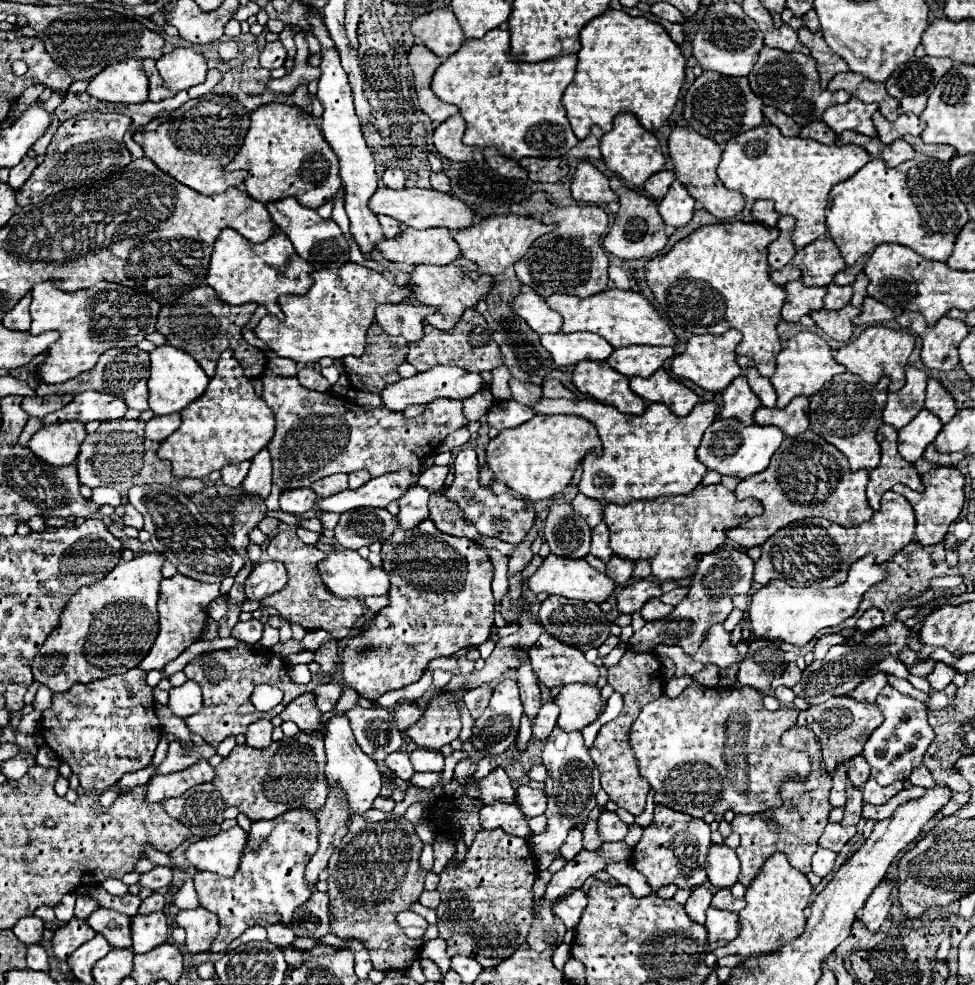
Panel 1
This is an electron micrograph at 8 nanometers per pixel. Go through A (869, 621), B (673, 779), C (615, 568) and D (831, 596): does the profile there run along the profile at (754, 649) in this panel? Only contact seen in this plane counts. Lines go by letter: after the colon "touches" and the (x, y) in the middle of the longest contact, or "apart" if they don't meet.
A: apart
B: touches (751, 687)
C: apart
D: touches (763, 638)

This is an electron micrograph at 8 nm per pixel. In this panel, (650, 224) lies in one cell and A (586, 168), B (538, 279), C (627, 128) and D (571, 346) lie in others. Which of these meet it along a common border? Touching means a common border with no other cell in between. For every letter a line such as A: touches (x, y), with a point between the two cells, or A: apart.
A: touches (613, 190)
B: touches (603, 246)
C: touches (624, 182)
D: apart

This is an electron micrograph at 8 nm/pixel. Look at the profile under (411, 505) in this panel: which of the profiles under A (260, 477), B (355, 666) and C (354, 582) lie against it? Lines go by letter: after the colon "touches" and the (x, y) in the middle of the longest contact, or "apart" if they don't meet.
A: apart
B: touches (412, 527)
C: apart

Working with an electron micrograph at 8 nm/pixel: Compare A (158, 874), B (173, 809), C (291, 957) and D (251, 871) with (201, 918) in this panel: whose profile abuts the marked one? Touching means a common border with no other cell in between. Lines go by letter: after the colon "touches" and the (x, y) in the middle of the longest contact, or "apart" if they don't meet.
A: apart
B: apart
C: apart
D: touches (217, 921)

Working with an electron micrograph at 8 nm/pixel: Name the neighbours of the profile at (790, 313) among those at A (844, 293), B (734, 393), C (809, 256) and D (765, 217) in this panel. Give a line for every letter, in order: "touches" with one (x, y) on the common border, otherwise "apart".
A: touches (824, 297)
B: apart
C: touches (811, 286)
D: apart

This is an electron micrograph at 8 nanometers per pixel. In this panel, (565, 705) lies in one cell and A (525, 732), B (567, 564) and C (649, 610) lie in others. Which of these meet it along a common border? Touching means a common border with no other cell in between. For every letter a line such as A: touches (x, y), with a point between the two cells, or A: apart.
A: apart
B: apart
C: apart

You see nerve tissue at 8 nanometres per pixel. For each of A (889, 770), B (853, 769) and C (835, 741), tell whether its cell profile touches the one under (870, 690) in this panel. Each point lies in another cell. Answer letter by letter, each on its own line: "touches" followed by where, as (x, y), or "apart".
A: touches (880, 691)
B: apart
C: touches (860, 700)

